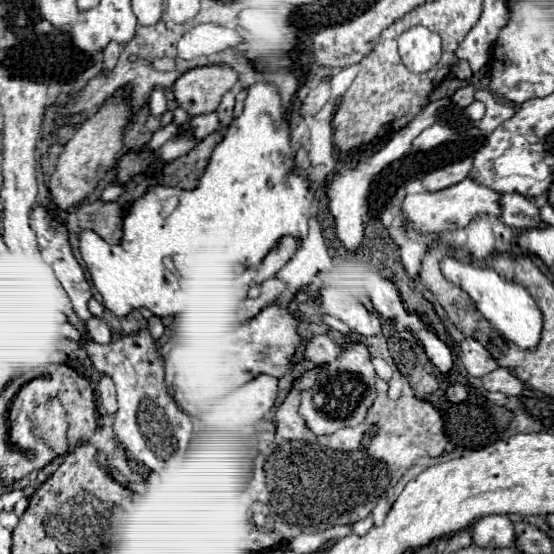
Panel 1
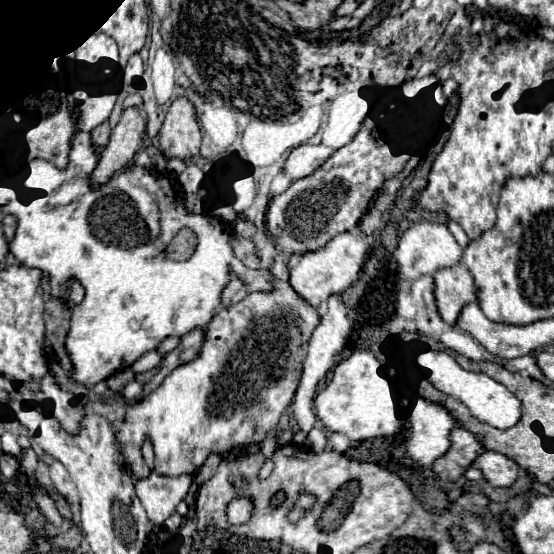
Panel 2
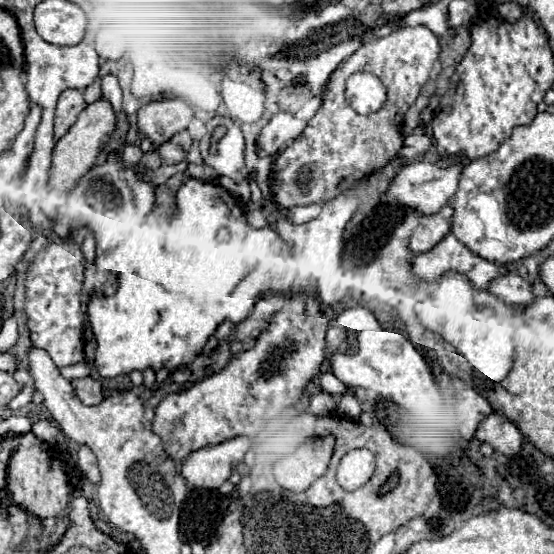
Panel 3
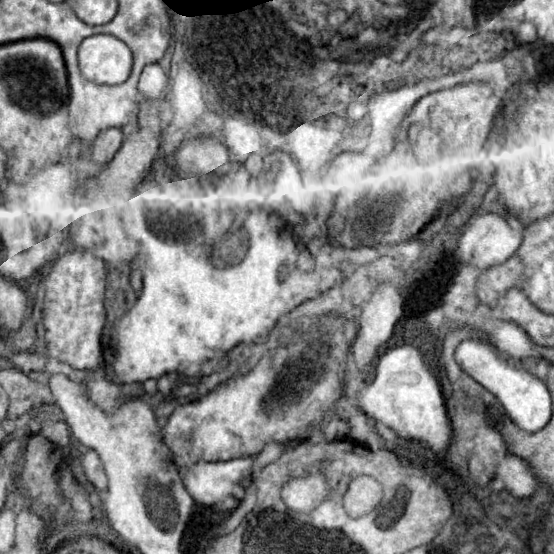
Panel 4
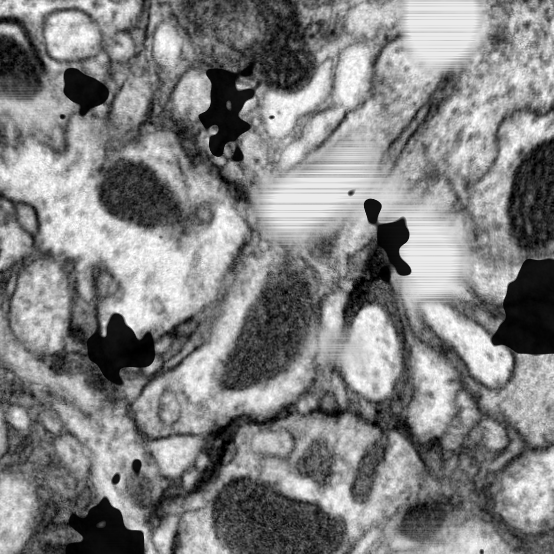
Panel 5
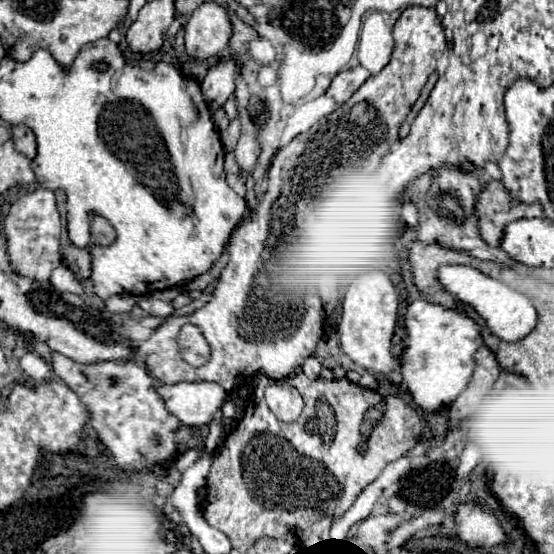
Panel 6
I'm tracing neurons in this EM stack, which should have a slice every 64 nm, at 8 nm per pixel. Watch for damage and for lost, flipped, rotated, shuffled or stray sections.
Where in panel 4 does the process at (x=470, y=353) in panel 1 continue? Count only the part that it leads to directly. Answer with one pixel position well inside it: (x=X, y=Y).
(x=489, y=448)

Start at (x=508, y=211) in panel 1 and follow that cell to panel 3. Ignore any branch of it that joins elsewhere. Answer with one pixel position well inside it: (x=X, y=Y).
(x=511, y=289)

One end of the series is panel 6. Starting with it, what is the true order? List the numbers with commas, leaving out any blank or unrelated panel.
6, 5, 2, 4, 3, 1

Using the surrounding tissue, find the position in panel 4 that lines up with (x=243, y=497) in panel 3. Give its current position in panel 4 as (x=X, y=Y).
(x=247, y=515)

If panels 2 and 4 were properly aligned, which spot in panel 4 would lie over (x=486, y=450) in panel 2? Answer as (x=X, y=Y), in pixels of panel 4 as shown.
(x=514, y=455)

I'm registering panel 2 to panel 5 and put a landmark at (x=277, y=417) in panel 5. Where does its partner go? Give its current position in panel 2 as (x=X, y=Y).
(x=247, y=456)

